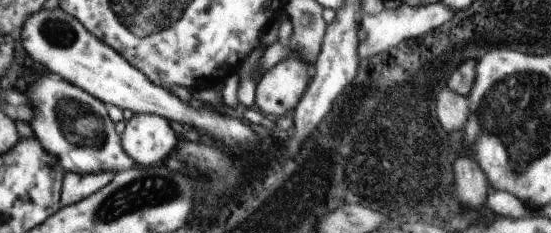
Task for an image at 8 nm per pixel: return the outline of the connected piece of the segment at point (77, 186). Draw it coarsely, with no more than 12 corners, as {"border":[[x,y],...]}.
{"border":[[111,171],[65,172],[61,205],[80,202],[105,185]]}

